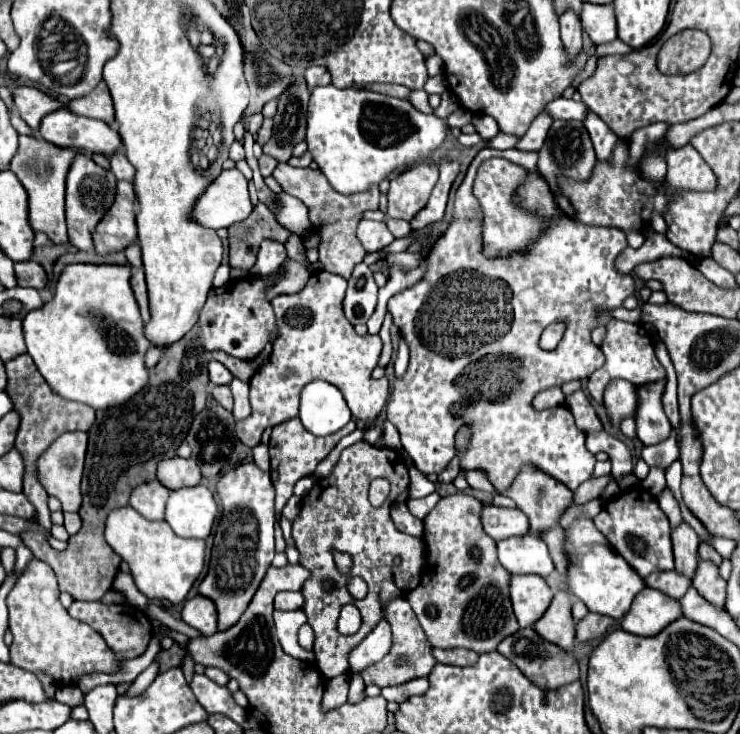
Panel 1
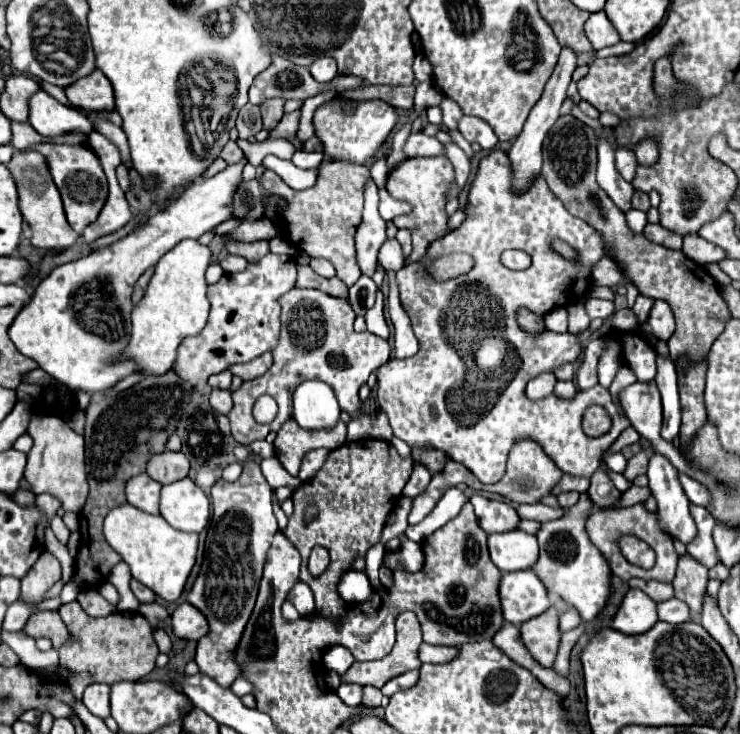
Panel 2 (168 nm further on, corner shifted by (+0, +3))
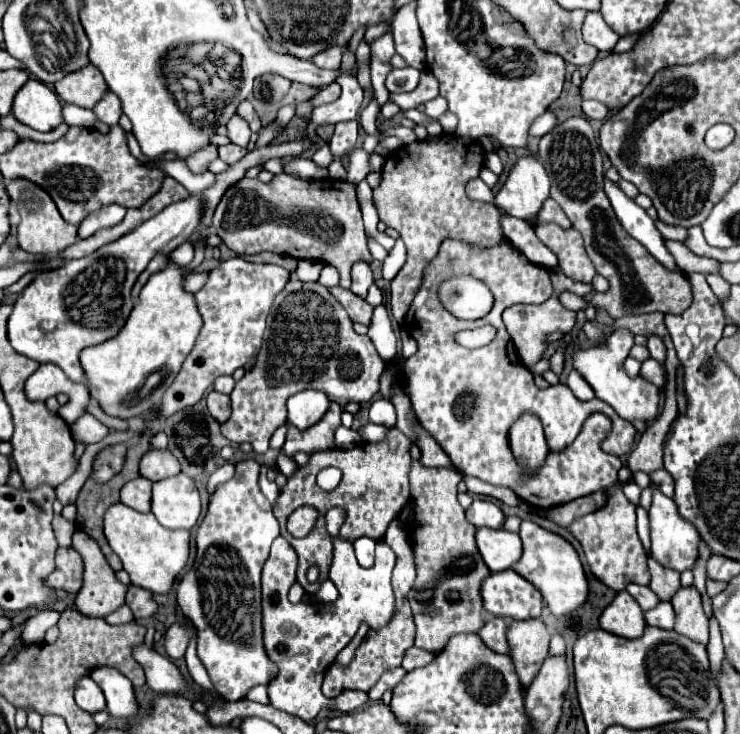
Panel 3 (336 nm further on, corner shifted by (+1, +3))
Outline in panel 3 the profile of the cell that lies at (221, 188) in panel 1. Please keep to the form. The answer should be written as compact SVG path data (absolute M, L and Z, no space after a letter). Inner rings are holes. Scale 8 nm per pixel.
M190 195L184 201L168 205L156 217L148 219L146 223L136 227L132 233L120 237L118 241L104 245L100 251L94 251L82 259L68 261L64 267L60 267L56 271L38 273L32 279L32 283L20 293L20 297L14 303L12 313L8 317L8 339L10 339L12 347L20 355L26 355L38 363L56 363L72 381L84 383L84 371L80 369L78 351L114 337L124 327L124 323L132 311L130 289L136 283L138 275L146 269L146 265L150 263L150 259L156 253L170 255L178 245L188 241L188 237L196 229L198 221L200 221L200 197Z

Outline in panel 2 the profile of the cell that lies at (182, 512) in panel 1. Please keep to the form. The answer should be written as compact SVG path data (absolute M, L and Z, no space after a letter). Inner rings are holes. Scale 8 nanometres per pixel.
M189 477L161 489L161 517L179 531L201 533L211 517L211 501Z

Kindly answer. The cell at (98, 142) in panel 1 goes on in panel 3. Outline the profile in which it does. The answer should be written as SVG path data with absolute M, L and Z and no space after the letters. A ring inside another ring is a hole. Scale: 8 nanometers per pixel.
M30 77L14 97L12 115L36 131L52 131L62 123L62 105L54 91Z

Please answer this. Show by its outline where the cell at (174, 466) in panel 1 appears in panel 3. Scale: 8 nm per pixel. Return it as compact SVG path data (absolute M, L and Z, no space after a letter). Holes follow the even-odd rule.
M150 449L140 457L140 475L150 481L160 481L176 473L180 473L180 463L168 451Z

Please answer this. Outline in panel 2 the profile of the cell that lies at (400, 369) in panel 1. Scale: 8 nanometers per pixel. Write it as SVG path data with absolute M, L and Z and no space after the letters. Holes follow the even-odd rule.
M387 273L389 275L389 315L393 321L393 329L395 329L395 359L407 359L411 355L417 353L417 339L411 331L411 323L407 313L401 309L399 297L397 297L397 283L395 283L395 273Z

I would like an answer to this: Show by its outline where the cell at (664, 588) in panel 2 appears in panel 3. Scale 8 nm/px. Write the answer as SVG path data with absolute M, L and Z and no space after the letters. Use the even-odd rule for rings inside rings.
M628 585L628 589L626 589L636 601L638 601L638 605L644 609L644 611L648 611L648 609L652 609L652 607L656 607L660 601L658 601L658 597L656 597L656 593L652 593L652 589L650 587L642 587L642 585Z

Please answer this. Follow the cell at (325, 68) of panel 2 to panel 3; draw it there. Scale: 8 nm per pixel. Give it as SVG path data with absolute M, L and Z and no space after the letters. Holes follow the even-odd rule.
M334 45L334 47L324 49L322 53L316 53L316 57L312 57L312 63L322 69L338 69L340 57L342 57L342 49L338 45Z

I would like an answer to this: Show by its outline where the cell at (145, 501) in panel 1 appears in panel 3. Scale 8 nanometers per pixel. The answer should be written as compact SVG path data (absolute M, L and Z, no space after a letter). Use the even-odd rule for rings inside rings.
M144 477L128 481L128 485L124 485L124 489L120 491L120 501L140 513L150 511L150 497L152 497L152 483Z

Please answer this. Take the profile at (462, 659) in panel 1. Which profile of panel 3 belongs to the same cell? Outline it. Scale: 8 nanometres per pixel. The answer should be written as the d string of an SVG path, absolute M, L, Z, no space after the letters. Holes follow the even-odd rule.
M410 647L404 655L404 661L402 661L402 667L406 671L412 671L416 667L424 667L428 665L428 661L436 657L436 653L430 653L430 651L424 651L424 649L416 649L416 647Z

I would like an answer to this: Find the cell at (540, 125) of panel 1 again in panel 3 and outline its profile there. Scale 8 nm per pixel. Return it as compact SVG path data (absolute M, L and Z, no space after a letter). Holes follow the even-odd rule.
M534 157L518 159L512 167L508 181L496 193L496 203L504 207L512 217L530 221L536 225L538 211L550 197L550 179L546 169Z

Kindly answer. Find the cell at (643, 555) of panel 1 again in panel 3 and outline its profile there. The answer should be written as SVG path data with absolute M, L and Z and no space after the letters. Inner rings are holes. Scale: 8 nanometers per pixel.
M654 561L650 589L660 597L660 601L670 601L674 593L680 589L680 575L672 573L672 569L664 569L662 565L656 565Z

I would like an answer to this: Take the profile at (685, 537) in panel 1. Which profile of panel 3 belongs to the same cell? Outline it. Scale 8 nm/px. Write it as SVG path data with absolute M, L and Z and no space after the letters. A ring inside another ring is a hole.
M682 587L680 593L676 593L676 597L672 599L672 607L676 613L674 631L706 647L708 645L708 619L704 615L700 593L696 591L696 587L688 587L688 589Z

